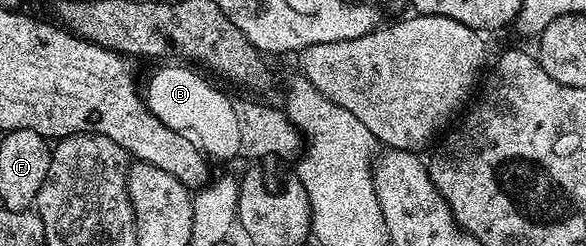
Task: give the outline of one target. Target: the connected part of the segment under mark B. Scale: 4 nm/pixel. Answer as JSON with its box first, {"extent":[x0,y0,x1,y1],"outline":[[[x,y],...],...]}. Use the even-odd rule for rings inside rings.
{"extent":[145,63,241,161],"outline":[[[169,63],[163,66],[160,71],[154,73],[147,87],[145,85],[145,102],[147,108],[153,115],[174,131],[189,132],[195,139],[200,150],[210,158],[217,158],[227,161],[241,153],[241,133],[238,132],[237,113],[233,110],[232,98],[225,95],[213,84],[209,83],[203,76],[195,73],[194,68],[179,63]]]}

